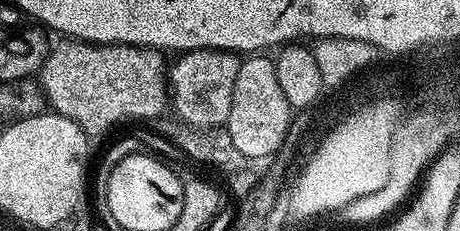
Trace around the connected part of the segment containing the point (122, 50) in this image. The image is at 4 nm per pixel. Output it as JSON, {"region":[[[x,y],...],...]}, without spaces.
{"region":[[[61,39],[50,48],[39,70],[39,84],[48,108],[74,121],[87,135],[105,133],[112,125],[130,117],[141,121],[144,117],[160,118],[170,100],[167,84],[166,54],[159,49],[144,49],[138,45],[93,45],[90,41]]]}

